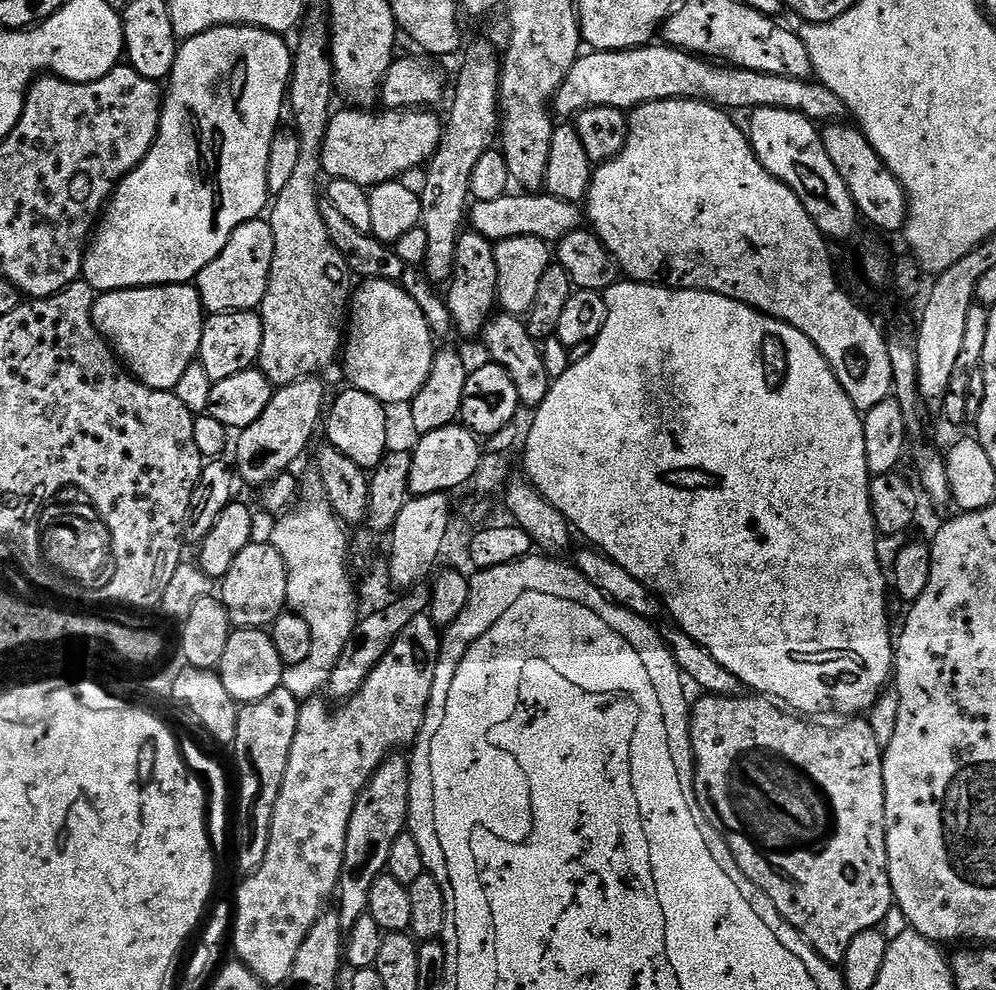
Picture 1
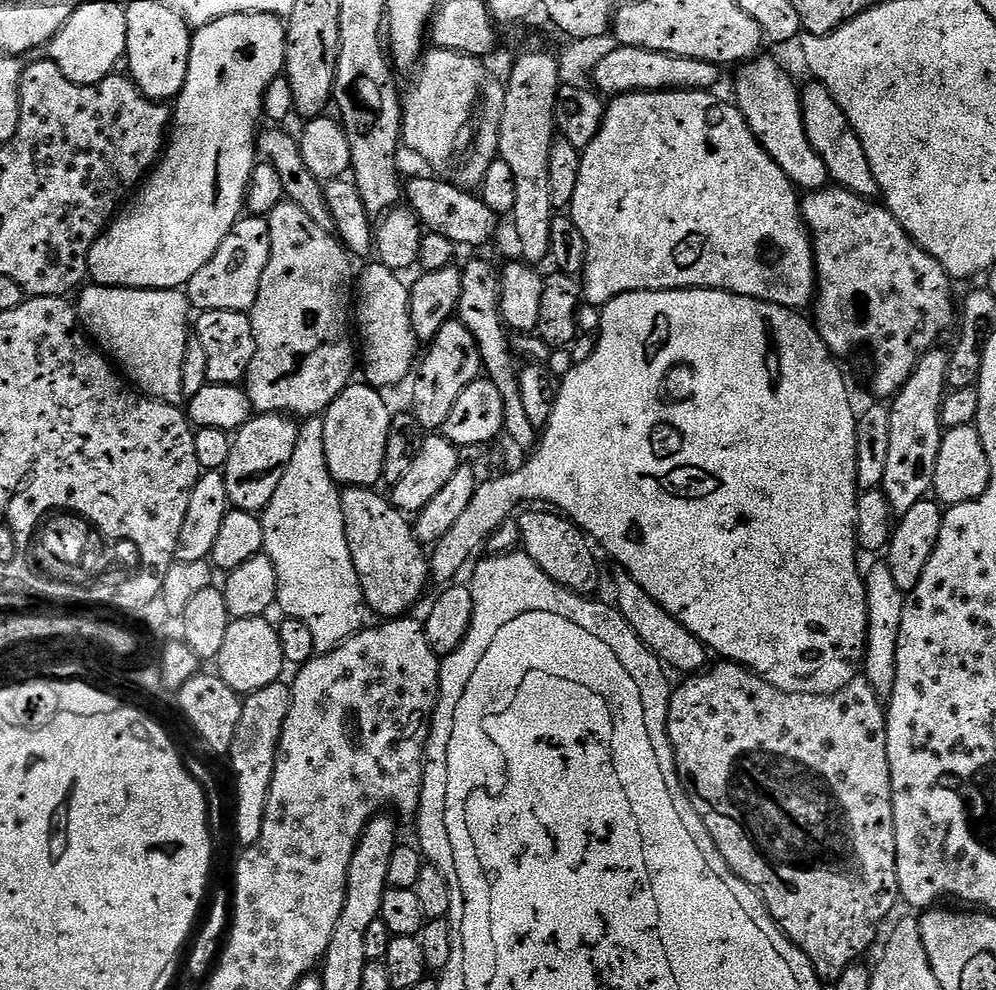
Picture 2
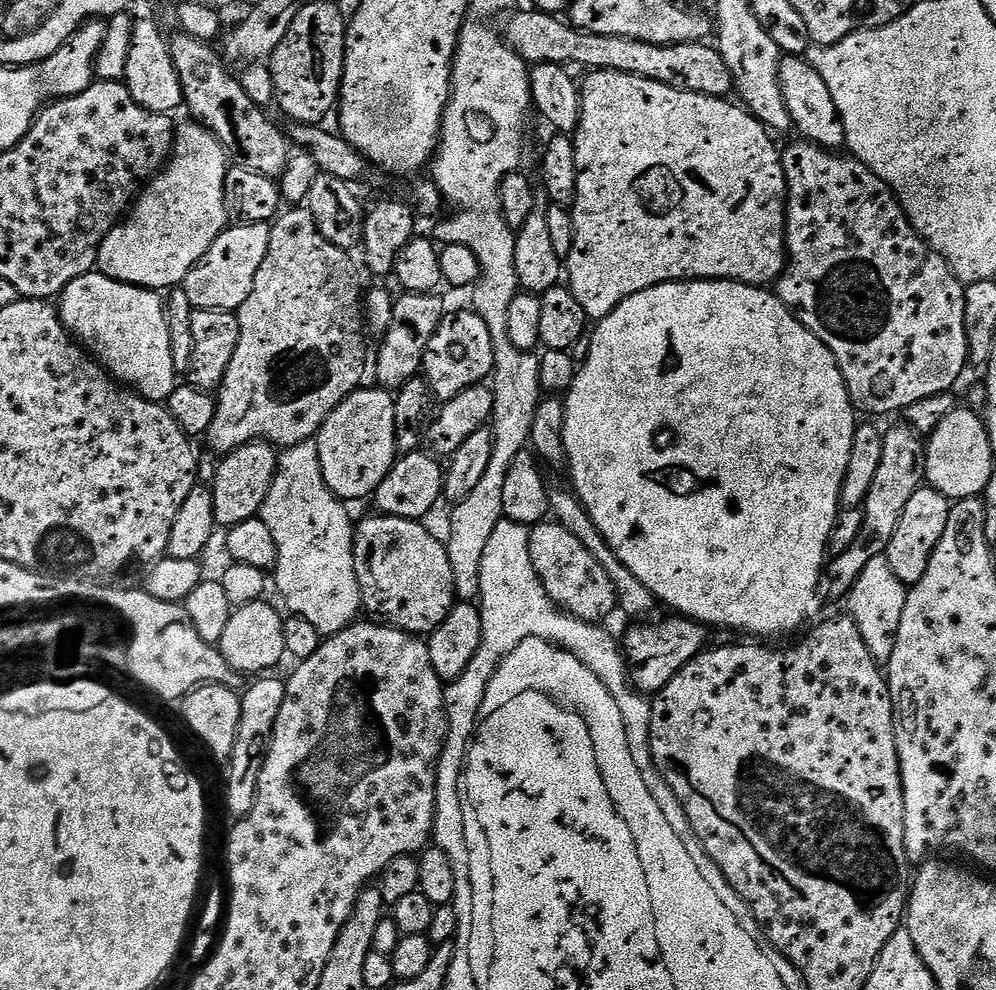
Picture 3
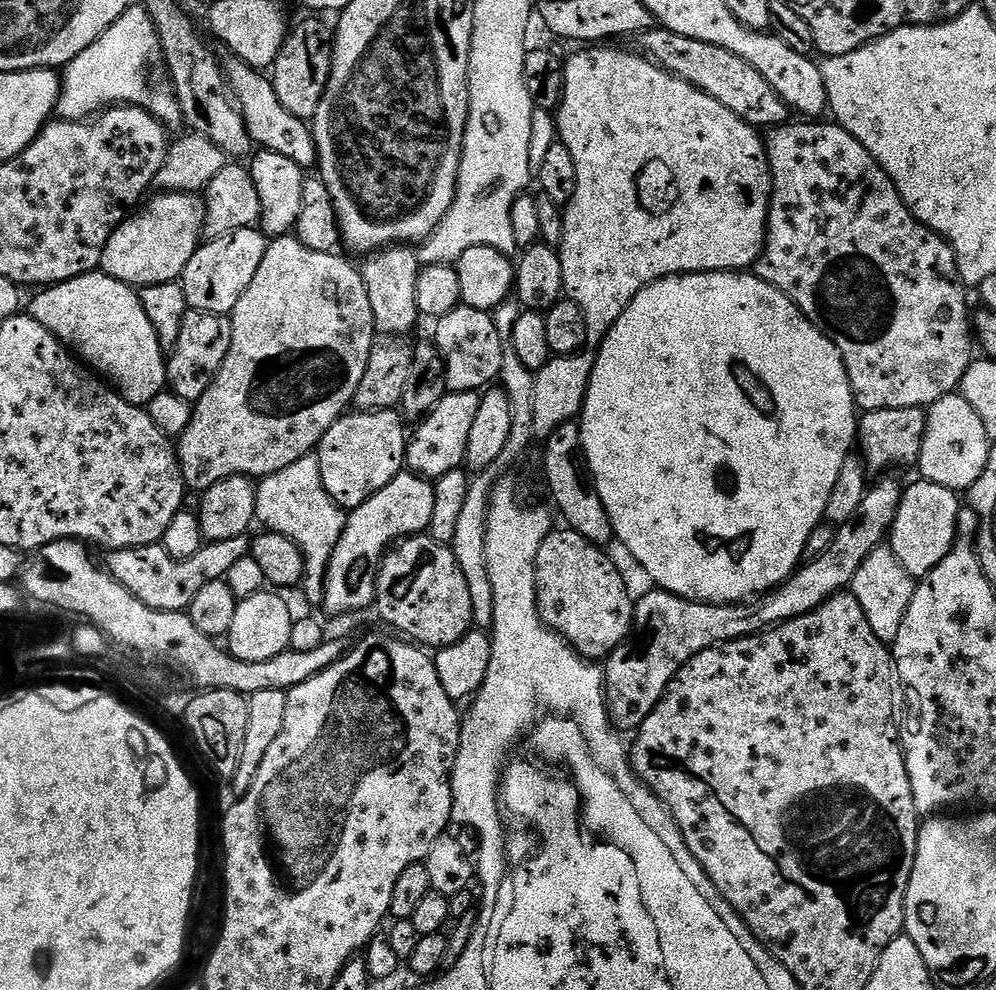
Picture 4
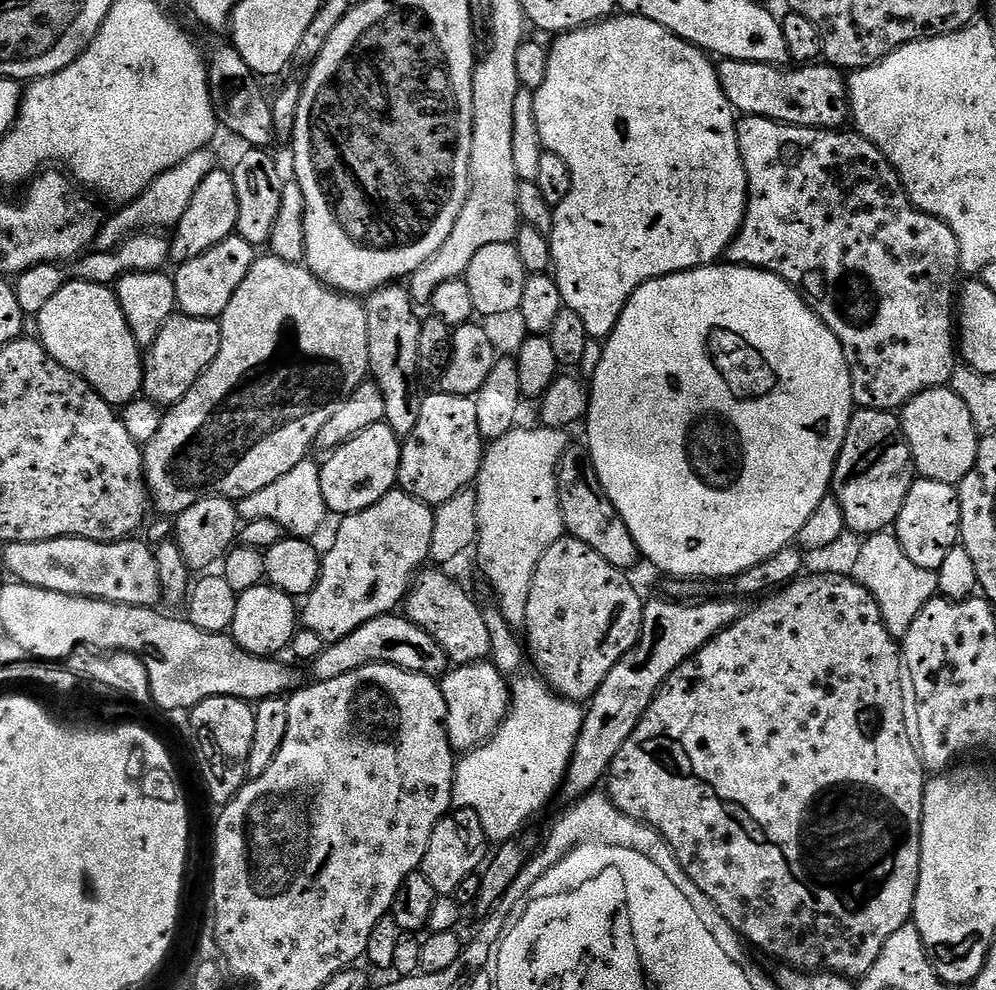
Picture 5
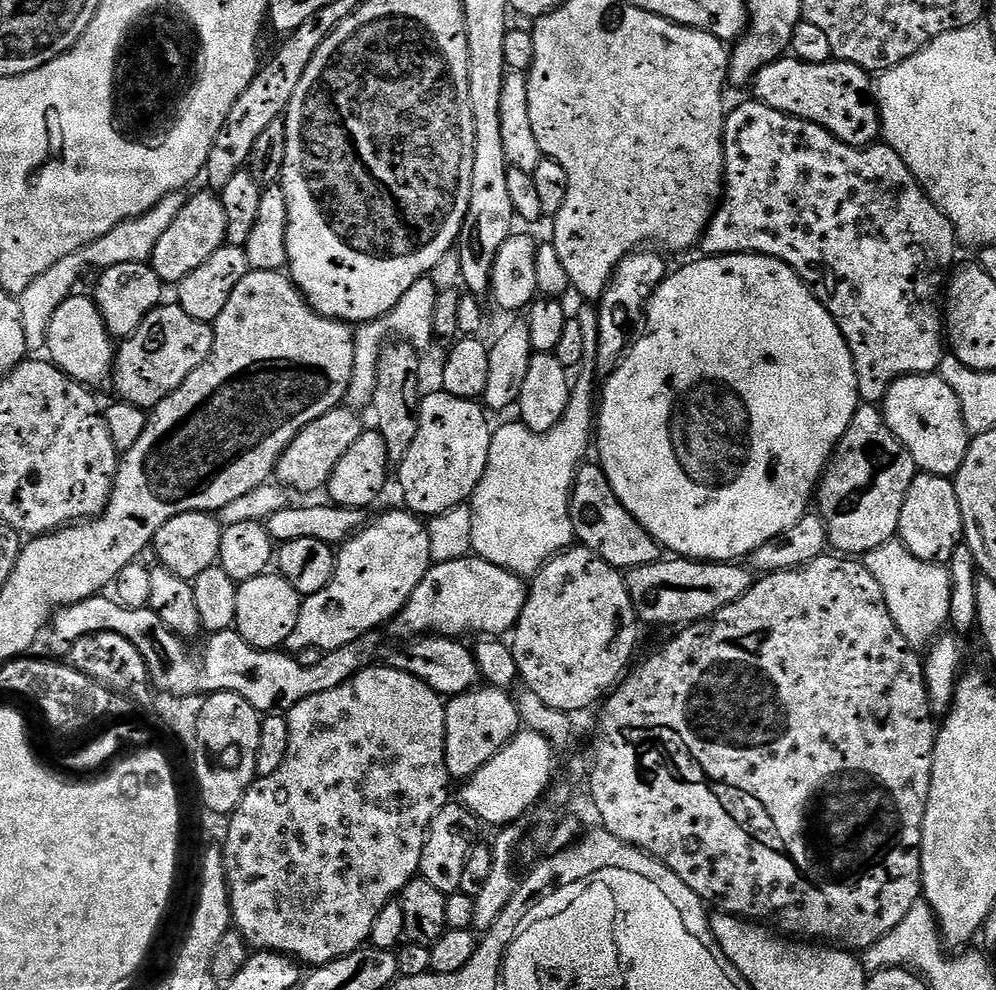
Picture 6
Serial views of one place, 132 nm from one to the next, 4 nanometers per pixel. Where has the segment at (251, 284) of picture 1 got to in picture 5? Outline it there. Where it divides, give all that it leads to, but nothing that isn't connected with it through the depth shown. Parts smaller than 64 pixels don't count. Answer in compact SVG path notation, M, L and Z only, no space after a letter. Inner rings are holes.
M233 234L218 242L218 246L206 250L206 254L198 254L198 258L183 261L177 267L180 269L174 272L177 309L190 318L217 319L226 310L226 306L230 306L234 290L238 290L246 274L250 274L250 266L257 255L253 244L246 242L246 238Z

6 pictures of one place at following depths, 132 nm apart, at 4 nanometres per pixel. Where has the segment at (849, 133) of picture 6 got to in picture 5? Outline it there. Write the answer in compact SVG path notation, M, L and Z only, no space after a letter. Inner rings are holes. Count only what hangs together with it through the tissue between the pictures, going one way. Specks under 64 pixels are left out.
M721 59L718 71L726 98L744 116L761 116L799 128L840 130L849 123L848 81L841 69L827 62L784 67Z

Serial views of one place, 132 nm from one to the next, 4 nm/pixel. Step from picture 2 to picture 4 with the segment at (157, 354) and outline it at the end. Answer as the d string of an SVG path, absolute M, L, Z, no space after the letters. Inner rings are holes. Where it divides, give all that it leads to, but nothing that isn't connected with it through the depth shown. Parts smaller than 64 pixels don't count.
M97 270L37 292L40 293L33 298L30 308L33 318L42 322L50 334L58 337L65 348L115 388L122 398L126 398L126 402L147 406L158 393L165 391L168 382L166 350L158 342L158 334L154 334L154 326L150 326L150 318L146 318L146 310L142 310L139 291L133 285L123 284Z

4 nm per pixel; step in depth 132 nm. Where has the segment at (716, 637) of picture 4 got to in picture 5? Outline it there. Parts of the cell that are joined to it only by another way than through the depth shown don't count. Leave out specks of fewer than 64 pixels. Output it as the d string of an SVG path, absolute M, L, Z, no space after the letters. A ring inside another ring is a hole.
M671 598L663 599L652 601L649 599L645 603L642 630L638 642L616 663L614 670L610 670L610 674L606 674L606 682L602 682L602 686L598 686L592 699L587 701L584 721L581 724L573 756L569 760L562 783L562 795L564 794L568 802L580 800L601 787L602 781L607 777L608 767L614 762L618 750L622 750L622 746L626 746L626 738L630 738L630 734L634 734L638 722L646 714L653 698L666 682L666 678L670 678L670 674L674 674L674 670L678 666L682 666L682 662L692 659L695 652L700 652L702 646L709 644L722 630L726 630L734 622L738 622L738 618L743 616L746 611L745 605L740 605L743 603L736 598L704 601L701 599L699 602L677 602Z

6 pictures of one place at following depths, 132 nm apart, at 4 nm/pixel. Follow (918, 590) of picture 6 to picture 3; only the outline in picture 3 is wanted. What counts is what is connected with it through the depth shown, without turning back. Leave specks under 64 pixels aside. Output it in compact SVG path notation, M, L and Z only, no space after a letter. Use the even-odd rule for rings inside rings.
M887 555L873 558L866 570L854 582L846 597L847 615L852 617L854 626L858 626L858 634L862 634L862 642L866 642L866 650L874 657L877 664L886 666L890 662L890 654L894 654L894 642L898 642L898 626L902 626L902 610L906 610L908 588L890 570Z

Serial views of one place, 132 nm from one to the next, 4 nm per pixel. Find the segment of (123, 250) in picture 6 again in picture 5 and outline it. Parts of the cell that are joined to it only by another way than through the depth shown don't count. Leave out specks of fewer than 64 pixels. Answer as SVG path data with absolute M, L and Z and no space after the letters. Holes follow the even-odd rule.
M199 148L190 158L186 158L178 166L163 172L138 198L134 198L130 203L117 207L112 217L105 219L100 225L100 232L96 236L94 245L97 252L114 252L116 247L127 240L130 236L145 230L172 230L176 223L186 214L190 202L194 198L194 193L198 191L198 186L202 186L206 174L210 174L218 166L218 160L208 148Z

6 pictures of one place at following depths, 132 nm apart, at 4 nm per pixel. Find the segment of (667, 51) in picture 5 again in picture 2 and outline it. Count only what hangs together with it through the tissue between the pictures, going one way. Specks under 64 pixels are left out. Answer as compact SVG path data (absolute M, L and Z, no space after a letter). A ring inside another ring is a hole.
M684 90L663 92L631 92L607 101L604 121L598 138L583 149L580 157L578 186L570 205L572 221L582 230L586 246L586 262L582 273L582 296L597 306L603 306L622 294L631 292L666 292L686 288L714 288L718 292L733 292L746 298L777 304L783 308L804 310L813 303L816 295L816 255L812 252L812 238L804 217L800 215L801 197L792 179L781 170L778 162L756 140L756 135L744 121L735 103L719 100L716 94L704 94L701 100L688 100Z

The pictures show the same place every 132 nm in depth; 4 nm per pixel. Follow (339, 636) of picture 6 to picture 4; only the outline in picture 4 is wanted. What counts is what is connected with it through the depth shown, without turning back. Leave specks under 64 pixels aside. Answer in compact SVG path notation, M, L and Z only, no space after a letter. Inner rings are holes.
M399 472L394 482L382 486L362 506L347 513L342 538L334 546L334 554L328 563L324 579L322 608L332 616L344 616L347 612L371 609L376 602L376 576L386 553L401 540L429 531L434 517L436 485L414 472Z

